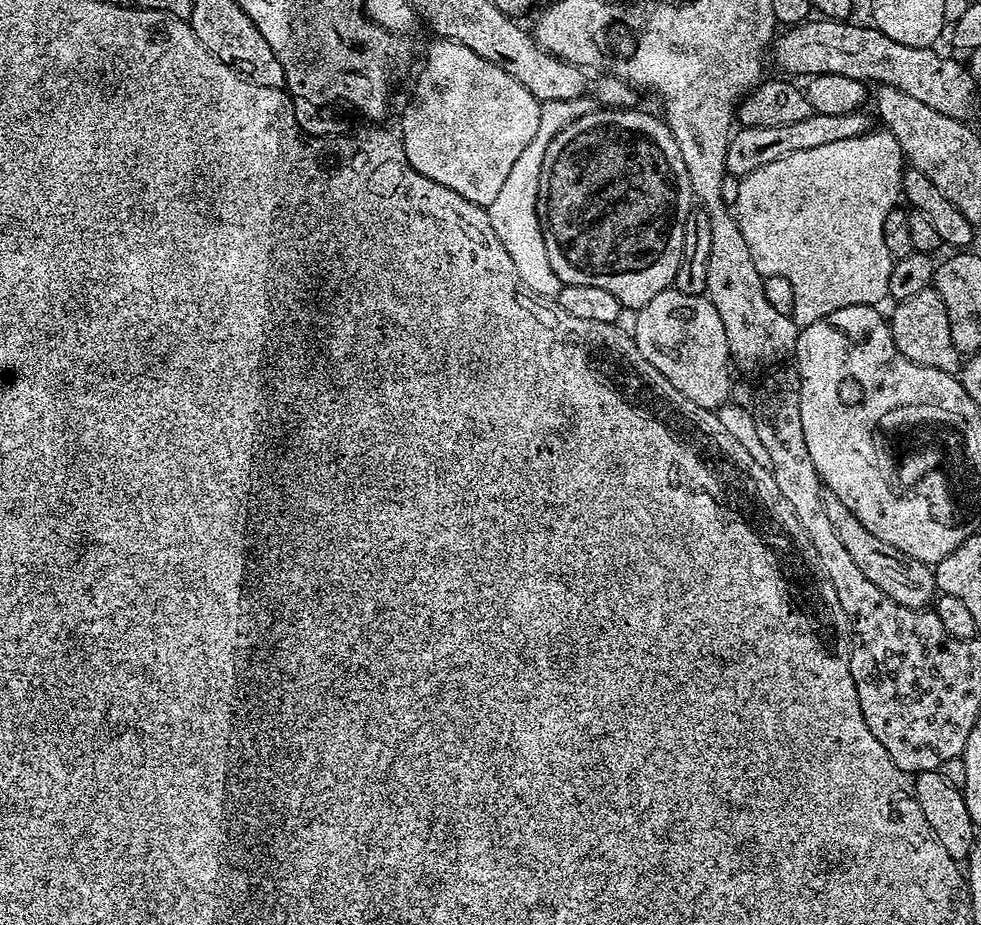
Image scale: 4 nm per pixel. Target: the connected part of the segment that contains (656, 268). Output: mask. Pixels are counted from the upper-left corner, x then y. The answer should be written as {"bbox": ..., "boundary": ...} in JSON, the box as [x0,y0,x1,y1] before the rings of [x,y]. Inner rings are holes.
{"bbox":[538,107,694,310],"boundary":[[[601,107],[570,122],[558,134],[554,134],[554,142],[546,150],[546,159],[542,161],[542,178],[538,182],[538,218],[542,226],[542,238],[546,238],[546,258],[550,258],[550,266],[554,274],[558,274],[561,285],[577,284],[578,286],[598,286],[602,290],[610,290],[614,298],[618,298],[621,308],[639,310],[658,294],[673,287],[678,274],[678,266],[682,262],[682,234],[686,226],[686,218],[694,207],[690,174],[686,174],[686,162],[682,162],[682,150],[678,150],[678,142],[667,124],[659,115],[651,116],[648,112],[640,112],[635,108]]]}

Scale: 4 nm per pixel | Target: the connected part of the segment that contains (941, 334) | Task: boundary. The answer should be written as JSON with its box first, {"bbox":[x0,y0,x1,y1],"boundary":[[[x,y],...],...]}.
{"bbox":[890,287,962,373],"boundary":[[[935,287],[918,290],[918,294],[899,301],[895,307],[892,316],[890,312],[890,327],[894,346],[898,346],[903,356],[910,358],[910,362],[927,368],[959,373],[962,367],[962,353],[954,346],[954,338],[950,338],[950,318],[946,314],[946,302],[942,302]]]}

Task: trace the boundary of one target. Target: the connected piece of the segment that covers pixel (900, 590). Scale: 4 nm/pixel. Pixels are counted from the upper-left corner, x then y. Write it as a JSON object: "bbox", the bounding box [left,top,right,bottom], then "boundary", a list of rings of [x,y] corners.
{"bbox":[822,490,938,609],"boundary":[[[826,490],[822,494],[822,502],[826,505],[826,514],[834,526],[834,534],[838,534],[842,546],[846,546],[850,558],[854,558],[854,563],[858,565],[858,570],[862,570],[862,574],[866,574],[866,578],[870,578],[870,582],[882,590],[882,594],[894,598],[894,602],[907,608],[927,609],[935,601],[938,595],[936,574],[929,565],[885,550],[880,540],[874,538],[874,534],[870,534],[870,530],[866,530],[866,526],[854,518],[854,514],[850,514],[850,509],[833,492]]]}

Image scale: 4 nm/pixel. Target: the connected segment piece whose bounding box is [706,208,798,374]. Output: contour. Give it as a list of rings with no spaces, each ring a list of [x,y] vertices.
[[[719,208],[710,220],[710,262],[706,265],[706,295],[726,326],[726,346],[735,371],[763,373],[787,361],[796,351],[798,325],[787,311],[779,312],[764,293],[765,277],[750,256],[737,218]]]

